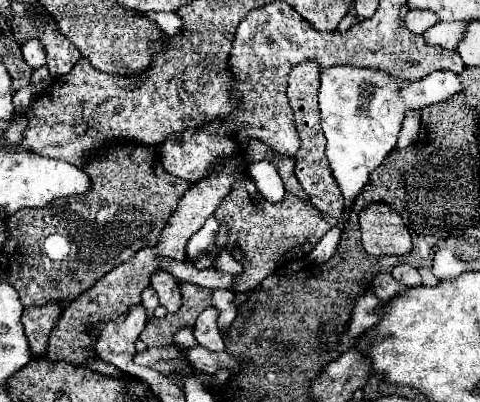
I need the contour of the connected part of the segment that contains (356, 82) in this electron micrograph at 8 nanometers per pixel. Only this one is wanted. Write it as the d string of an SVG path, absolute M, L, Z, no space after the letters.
M340 65L340 67L330 67L320 71L320 118L321 127L326 135L326 157L330 163L332 177L338 181L338 187L344 197L344 217L348 215L356 195L362 191L362 187L368 183L370 173L384 161L384 157L396 147L398 131L402 117L406 115L408 109L422 109L432 103L446 101L454 93L462 91L462 83L458 81L456 73L452 71L434 71L432 75L426 75L418 83L402 83L382 71L370 71L370 69L358 69L350 65Z

